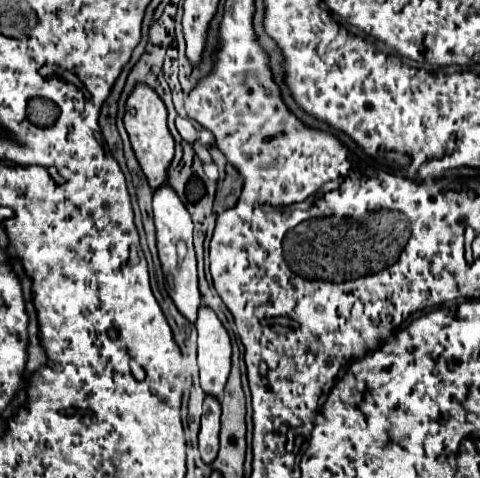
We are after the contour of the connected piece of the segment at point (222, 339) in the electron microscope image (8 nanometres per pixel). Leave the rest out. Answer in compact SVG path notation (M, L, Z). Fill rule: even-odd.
M207 306L199 308L197 318L199 332L199 380L205 394L221 398L229 368L231 368L231 340L215 312Z

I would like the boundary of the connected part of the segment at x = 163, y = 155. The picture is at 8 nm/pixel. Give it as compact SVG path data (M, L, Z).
M137 84L137 88L131 92L131 96L127 100L127 110L125 110L123 122L125 122L127 134L131 138L137 162L139 162L143 174L147 176L151 190L157 190L167 180L167 170L169 170L169 162L173 160L173 148L175 148L173 136L167 128L167 108L165 108L163 100L149 86Z

